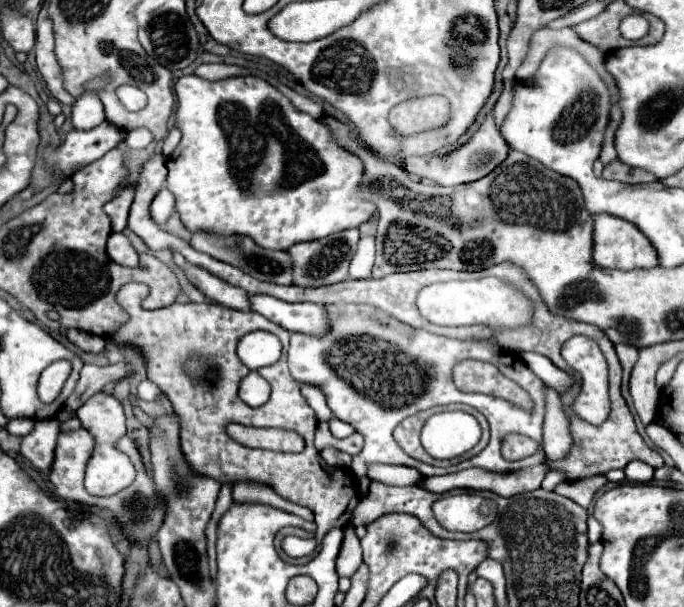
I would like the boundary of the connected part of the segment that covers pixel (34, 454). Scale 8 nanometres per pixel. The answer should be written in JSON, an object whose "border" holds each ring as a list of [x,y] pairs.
{"border":[[[59,420],[35,422],[31,434],[21,440],[21,456],[27,458],[39,472],[47,474],[55,458],[55,444],[59,434]]]}

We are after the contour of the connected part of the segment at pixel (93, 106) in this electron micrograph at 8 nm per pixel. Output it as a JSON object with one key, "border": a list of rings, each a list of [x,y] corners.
{"border":[[[87,86],[85,94],[77,98],[71,110],[71,121],[75,129],[90,130],[105,120],[101,100],[97,96],[97,88]]]}

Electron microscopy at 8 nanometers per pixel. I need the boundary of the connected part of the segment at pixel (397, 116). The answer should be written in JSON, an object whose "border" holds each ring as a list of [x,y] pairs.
{"border":[[[425,96],[407,100],[391,110],[391,126],[401,136],[413,136],[425,130],[445,126],[449,120],[449,100],[441,96]]]}

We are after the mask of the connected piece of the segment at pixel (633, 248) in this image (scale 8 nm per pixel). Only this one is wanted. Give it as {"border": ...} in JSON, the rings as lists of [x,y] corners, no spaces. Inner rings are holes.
{"border":[[[597,214],[595,218],[595,250],[593,250],[593,260],[601,268],[617,268],[617,270],[639,270],[639,268],[649,268],[649,266],[659,266],[657,262],[657,250],[653,250],[653,244],[637,226],[631,222],[609,216],[609,214]]]}

